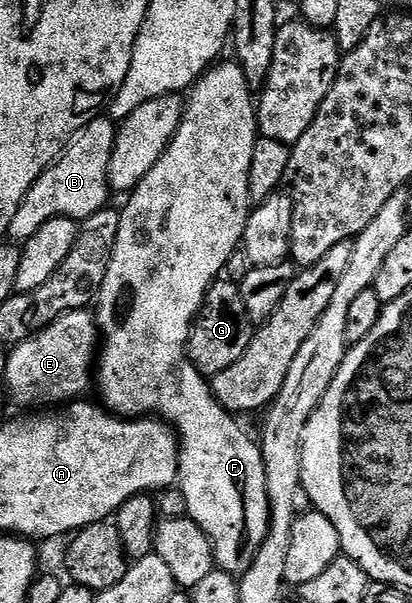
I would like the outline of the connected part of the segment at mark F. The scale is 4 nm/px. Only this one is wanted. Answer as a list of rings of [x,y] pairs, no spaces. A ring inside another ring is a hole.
[[[216,63],[207,69],[189,89],[183,109],[183,120],[179,123],[179,129],[171,139],[171,145],[165,150],[163,157],[145,174],[145,178],[138,184],[135,191],[126,197],[127,205],[119,212],[119,229],[115,245],[111,251],[111,261],[105,274],[105,282],[99,288],[97,305],[97,332],[101,337],[101,347],[97,352],[97,388],[99,384],[99,396],[102,407],[106,411],[124,418],[158,418],[166,422],[173,429],[179,446],[179,478],[177,488],[183,491],[183,500],[187,503],[186,515],[201,526],[201,530],[209,538],[211,548],[215,552],[215,563],[220,569],[230,572],[238,578],[249,570],[257,550],[262,546],[267,537],[267,525],[271,518],[269,502],[267,501],[267,483],[265,482],[265,462],[263,461],[263,449],[258,443],[255,444],[243,433],[243,428],[238,424],[236,417],[227,409],[223,408],[215,400],[211,393],[208,381],[202,376],[187,358],[187,336],[191,332],[191,326],[195,323],[195,315],[203,304],[203,299],[208,288],[220,279],[223,267],[227,259],[242,245],[243,231],[247,225],[249,215],[249,166],[253,162],[253,146],[257,139],[257,108],[253,103],[253,86],[245,78],[245,74],[239,68],[238,63],[231,64]]]

